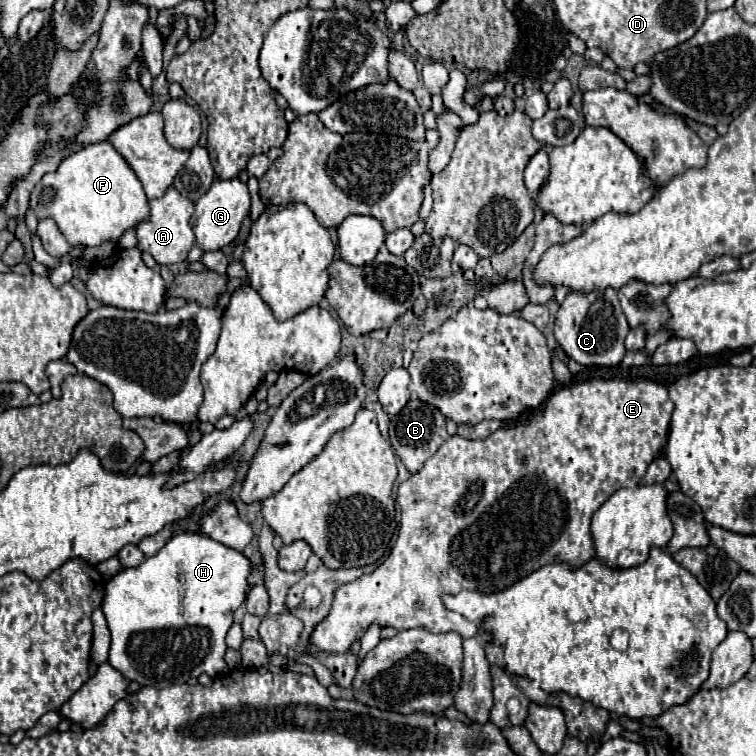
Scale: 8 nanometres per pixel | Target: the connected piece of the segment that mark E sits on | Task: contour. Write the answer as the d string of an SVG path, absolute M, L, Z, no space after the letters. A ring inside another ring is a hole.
M639 378L639 380L585 380L585 382L577 382L577 384L567 384L557 388L547 402L535 410L531 416L521 418L517 422L513 422L511 426L503 426L497 432L489 434L483 440L467 440L459 434L451 436L445 444L441 444L441 448L425 462L425 466L413 474L409 480L405 480L399 490L397 490L397 504L401 506L401 526L399 526L399 534L397 534L397 542L389 554L389 558L371 574L361 576L359 580L351 582L351 584L343 584L337 592L335 592L335 600L333 600L333 608L329 612L329 616L315 628L311 642L315 646L319 646L325 652L347 652L351 642L361 638L363 632L369 628L369 624L379 624L379 626L391 626L395 630L409 630L409 628L417 628L417 626L425 626L431 632L457 632L461 638L471 638L479 632L479 628L473 622L467 622L463 616L449 612L443 608L441 604L441 594L457 594L461 590L479 590L479 592L497 592L503 590L507 586L511 586L513 582L525 578L527 574L531 574L533 570L545 566L545 564L553 564L553 562L567 562L571 566L581 566L587 560L591 560L595 556L595 542L591 536L591 518L593 514L601 508L601 504L619 488L623 486L637 486L649 466L649 462L663 450L663 446L667 444L667 434L669 434L669 420L673 414L673 402L669 400L669 392L663 384L657 384L649 378Z

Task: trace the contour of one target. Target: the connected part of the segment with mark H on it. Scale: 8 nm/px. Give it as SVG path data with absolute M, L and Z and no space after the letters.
M177 534L137 568L127 568L115 574L105 586L105 598L101 604L111 632L109 664L127 680L141 686L153 684L155 688L185 684L189 678L199 678L203 672L211 678L223 676L227 672L223 662L227 650L225 636L233 624L233 612L245 602L251 588L247 582L249 570L251 564L241 552L203 534Z

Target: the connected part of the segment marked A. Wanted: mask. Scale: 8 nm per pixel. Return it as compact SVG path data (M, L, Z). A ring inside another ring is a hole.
M173 186L165 192L163 198L157 198L157 200L151 200L149 202L151 206L151 216L147 222L141 222L135 232L137 232L137 240L139 240L139 250L143 252L149 252L157 264L177 264L177 262L183 262L187 260L187 254L189 250L193 248L195 244L195 234L189 226L189 220L193 216L193 210L195 210L195 204L187 198L187 196L181 196Z

